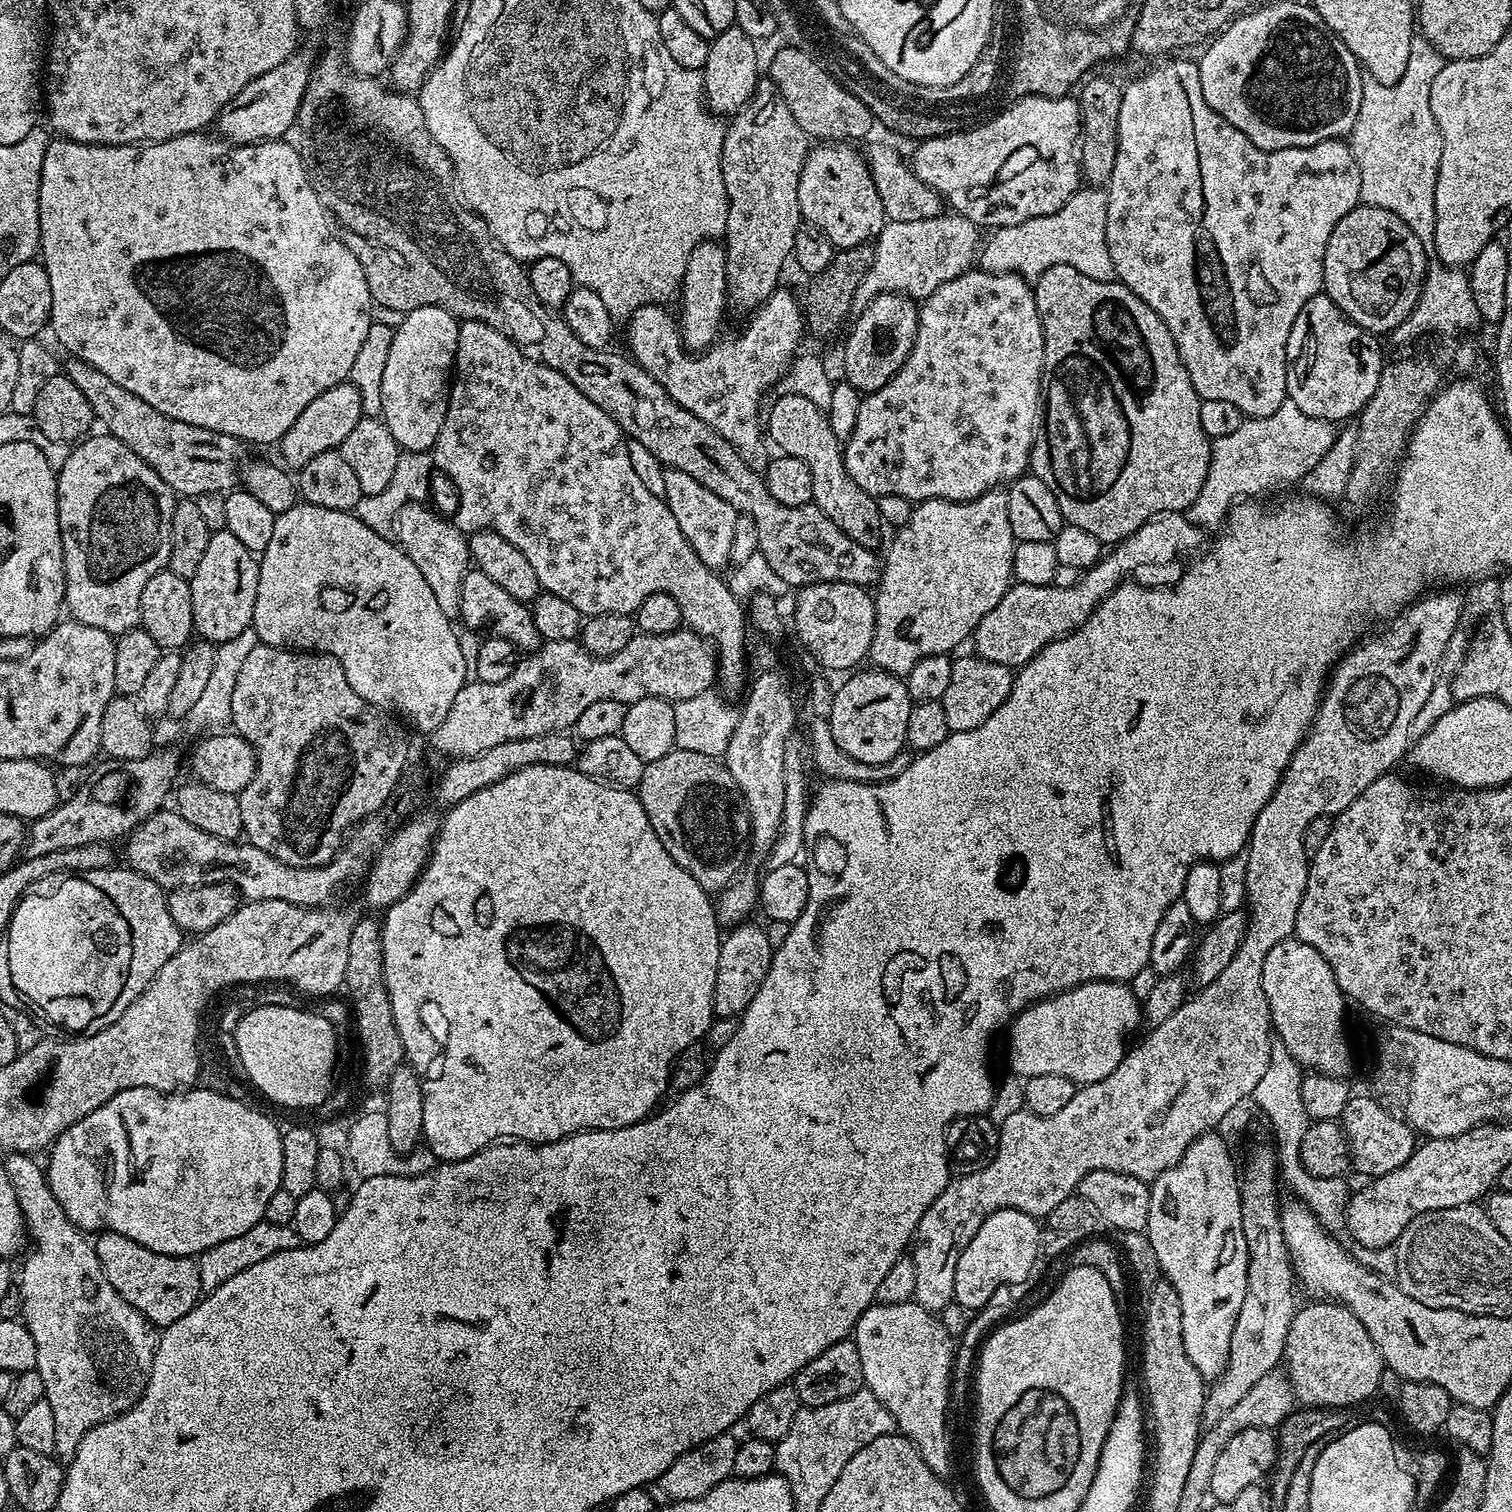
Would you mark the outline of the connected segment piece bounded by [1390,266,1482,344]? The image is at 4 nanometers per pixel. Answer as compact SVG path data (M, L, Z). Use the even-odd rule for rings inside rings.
M1436 266L1424 277L1420 301L1416 303L1412 313L1392 331L1390 340L1396 344L1408 344L1423 332L1441 332L1444 336L1456 336L1459 332L1481 327L1481 324L1478 305L1472 297L1467 275L1463 271L1453 270L1447 266Z

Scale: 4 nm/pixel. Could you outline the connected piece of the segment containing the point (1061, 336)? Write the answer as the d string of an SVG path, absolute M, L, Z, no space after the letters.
M1059 264L1050 266L1036 281L1034 281L1038 318L1042 322L1044 335L1044 361L1042 362L1042 378L1040 379L1040 394L1042 397L1042 419L1036 430L1036 437L1032 443L1032 458L1030 461L1031 475L1042 478L1054 498L1058 498L1058 510L1062 510L1067 523L1078 526L1094 534L1101 545L1115 546L1124 540L1134 530L1138 530L1148 520L1160 516L1164 512L1184 512L1194 502L1202 490L1202 484L1207 478L1207 471L1211 462L1212 441L1206 430L1202 430L1198 410L1200 396L1194 390L1194 382L1190 382L1190 374L1178 354L1178 346L1166 330L1166 322L1138 298L1125 284L1116 280L1110 282L1094 282L1086 278L1074 266Z

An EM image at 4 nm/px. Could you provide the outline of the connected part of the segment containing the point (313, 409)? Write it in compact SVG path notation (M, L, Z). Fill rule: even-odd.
M351 382L330 386L330 390L318 394L318 398L314 398L314 402L310 402L310 406L306 406L306 410L298 414L294 426L290 426L290 430L286 430L284 437L278 441L281 456L279 459L289 469L298 470L306 466L306 462L310 462L310 458L315 458L317 454L339 449L340 444L346 442L350 430L358 426L364 415L359 390Z

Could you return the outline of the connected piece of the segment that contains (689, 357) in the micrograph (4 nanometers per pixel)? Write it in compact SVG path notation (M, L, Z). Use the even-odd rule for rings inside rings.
M784 286L777 287L772 297L765 304L751 313L752 316L744 324L741 332L733 336L725 335L717 339L710 348L695 354L688 351L684 346L684 340L680 337L680 325L677 317L667 312L667 307L659 304L647 304L645 308L639 308L635 314L627 317L628 324L628 348L633 360L640 364L678 402L678 406L686 406L690 414L702 418L722 438L726 438L742 454L747 464L757 470L767 468L770 459L769 445L766 443L766 432L762 427L762 408L760 412L760 399L764 392L768 392L782 377L793 367L800 348L800 339L806 336L806 325L801 301L792 292L787 292Z

